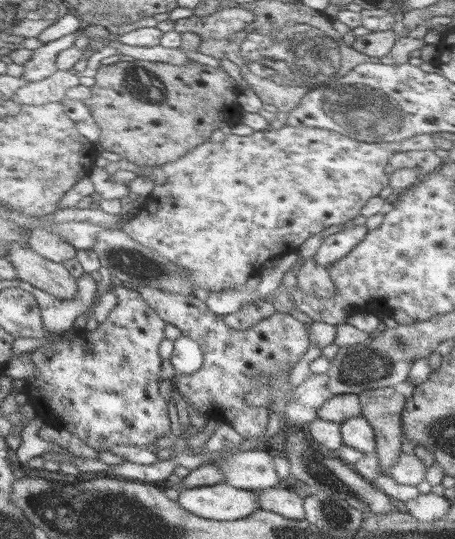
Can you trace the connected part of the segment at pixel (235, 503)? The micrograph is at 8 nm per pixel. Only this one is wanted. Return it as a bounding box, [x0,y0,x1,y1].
[176,483,259,521]

